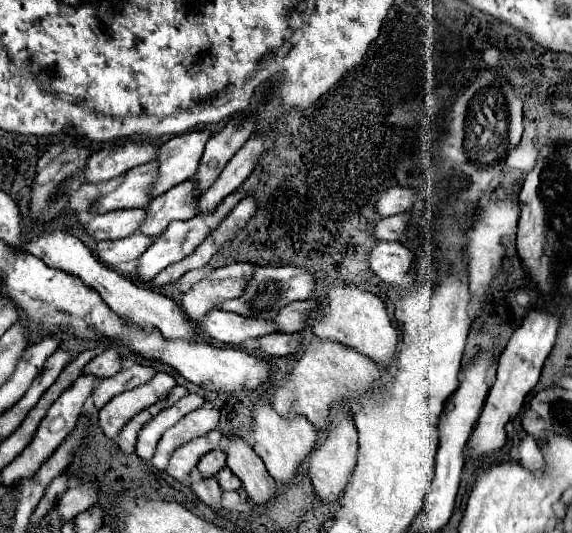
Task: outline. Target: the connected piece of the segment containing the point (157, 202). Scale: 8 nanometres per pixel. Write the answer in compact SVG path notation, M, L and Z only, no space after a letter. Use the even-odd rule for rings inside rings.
M185 181L169 189L165 195L159 195L145 207L145 219L139 227L139 233L147 237L157 237L165 227L179 219L187 221L197 213L197 197L193 195L193 183Z

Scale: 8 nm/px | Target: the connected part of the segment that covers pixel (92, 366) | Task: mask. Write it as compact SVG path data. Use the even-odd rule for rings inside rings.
M107 349L101 355L93 357L85 367L83 367L83 375L95 375L97 379L105 379L115 375L121 369L121 357L117 353L117 349Z

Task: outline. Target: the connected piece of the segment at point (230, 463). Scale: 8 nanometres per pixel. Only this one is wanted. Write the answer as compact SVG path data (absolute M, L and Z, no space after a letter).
M229 437L229 447L225 453L227 467L241 479L247 495L255 503L261 505L275 495L275 479L265 471L263 459L251 449L247 441L243 441L241 437Z

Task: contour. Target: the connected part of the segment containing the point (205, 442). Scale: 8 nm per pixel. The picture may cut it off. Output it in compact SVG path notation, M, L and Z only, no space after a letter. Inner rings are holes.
M215 429L215 431L209 431L209 433L203 435L203 437L197 437L197 439L193 439L193 441L189 441L189 443L177 447L177 449L171 453L171 457L169 457L167 473L169 473L171 477L175 477L177 481L185 481L185 479L189 477L189 473L193 471L193 467L197 465L197 461L199 461L205 453L217 449L219 439L221 439L221 433Z

